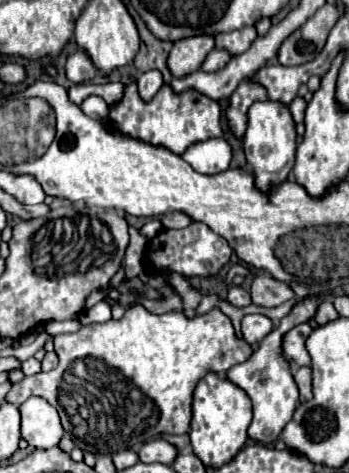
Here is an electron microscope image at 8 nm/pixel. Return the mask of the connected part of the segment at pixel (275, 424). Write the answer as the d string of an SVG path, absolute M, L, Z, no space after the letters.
M307 295L301 301L297 301L291 311L279 321L279 325L259 343L259 347L253 351L253 355L231 367L227 371L227 377L241 387L253 401L253 421L249 425L249 437L261 443L273 443L279 433L283 431L283 427L287 425L287 421L291 419L291 413L297 407L297 385L293 381L293 373L291 373L291 365L287 361L287 357L283 355L283 337L289 329L293 329L299 323L307 323L311 317L315 317L315 311L319 307L319 297L317 295Z

